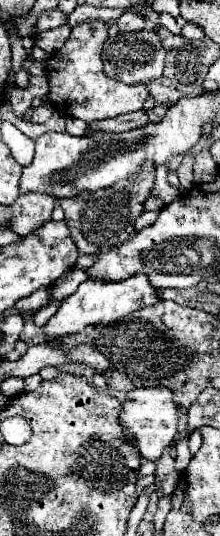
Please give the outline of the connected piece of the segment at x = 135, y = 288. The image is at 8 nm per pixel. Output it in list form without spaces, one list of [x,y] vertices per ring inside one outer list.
[[[135,273],[127,277],[125,281],[105,281],[105,279],[87,279],[85,283],[79,285],[79,289],[65,297],[59,311],[45,323],[45,333],[51,337],[67,335],[67,333],[79,333],[87,325],[97,325],[97,323],[115,323],[121,317],[149,305],[157,305],[161,299],[157,295],[157,289],[151,287],[149,277],[145,273]]]

